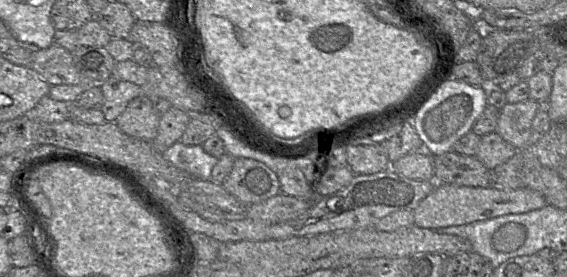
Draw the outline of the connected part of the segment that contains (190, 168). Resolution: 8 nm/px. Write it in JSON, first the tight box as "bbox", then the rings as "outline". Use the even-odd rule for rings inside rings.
{"bbox":[162,141,218,180],"outline":[[[177,141],[162,153],[164,159],[194,178],[210,180],[211,171],[218,161],[205,152],[202,145],[185,145]]]}

